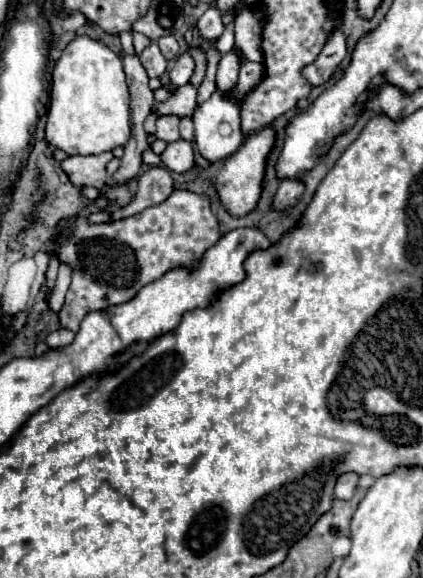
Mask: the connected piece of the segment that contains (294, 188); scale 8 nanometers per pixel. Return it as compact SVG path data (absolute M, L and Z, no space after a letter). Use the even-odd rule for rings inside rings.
M283 180L279 184L277 194L273 196L273 210L285 212L287 208L295 206L301 200L303 192L305 192L305 184L301 180Z

